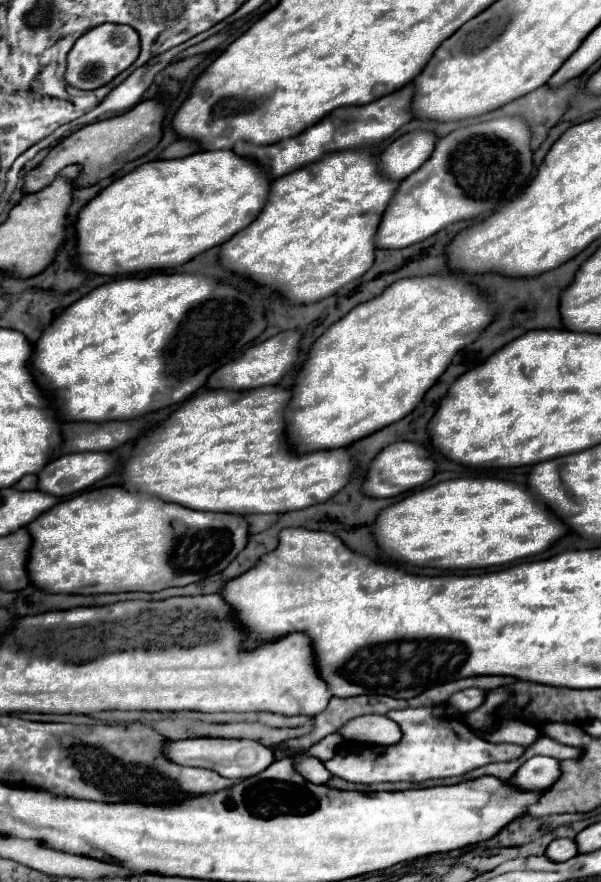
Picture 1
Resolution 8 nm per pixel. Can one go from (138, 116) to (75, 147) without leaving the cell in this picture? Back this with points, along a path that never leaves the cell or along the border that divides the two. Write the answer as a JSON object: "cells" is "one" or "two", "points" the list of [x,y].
{"cells":"one","points":[[108,137]]}

